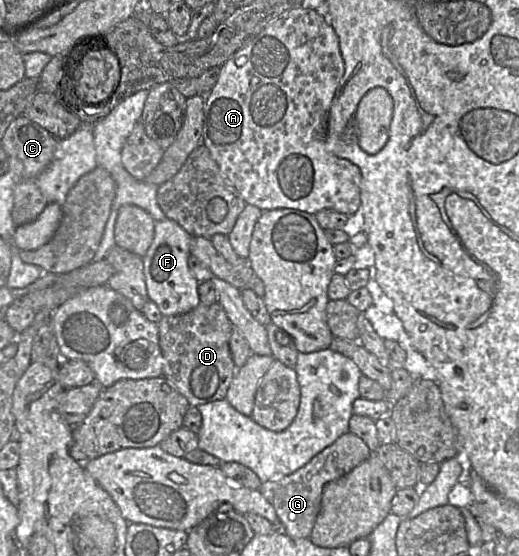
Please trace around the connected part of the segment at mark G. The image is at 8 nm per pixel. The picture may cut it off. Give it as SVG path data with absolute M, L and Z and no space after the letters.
M347 432L292 474L263 482L259 491L273 505L289 537L309 538L321 508L324 486L349 473L367 460L371 453L361 438Z

